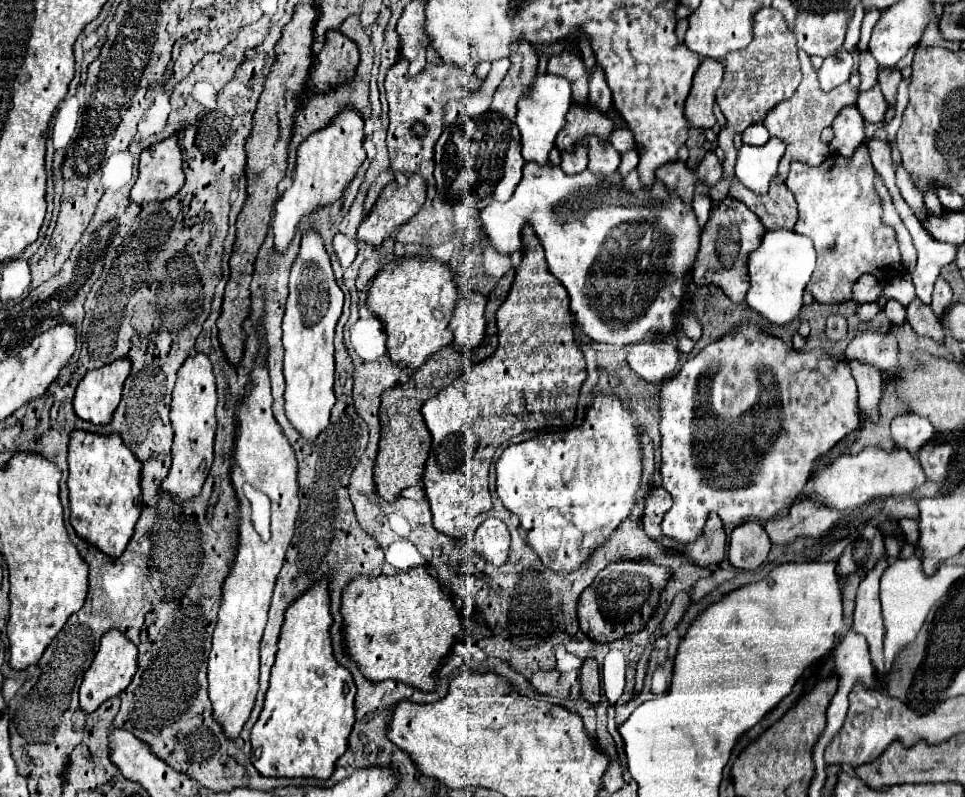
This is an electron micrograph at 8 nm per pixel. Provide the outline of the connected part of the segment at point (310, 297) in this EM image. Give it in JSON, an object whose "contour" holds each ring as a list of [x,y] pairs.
{"contour":[[[316,232],[302,238],[298,258],[290,274],[290,296],[282,322],[284,344],[284,376],[286,376],[286,416],[304,440],[316,440],[330,424],[334,396],[334,328],[342,314],[344,294],[334,280],[330,256]]]}

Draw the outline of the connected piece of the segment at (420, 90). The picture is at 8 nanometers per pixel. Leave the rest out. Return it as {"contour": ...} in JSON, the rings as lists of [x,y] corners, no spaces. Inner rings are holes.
{"contour":[[[398,58],[398,62],[388,70],[384,88],[386,88],[386,100],[390,106],[388,118],[388,136],[386,146],[390,152],[390,168],[394,172],[418,172],[422,160],[432,160],[432,148],[436,140],[440,138],[446,122],[444,122],[444,104],[450,100],[460,100],[470,94],[474,94],[484,84],[482,78],[468,76],[464,68],[452,64],[452,62],[438,62],[428,64],[420,74],[410,76],[408,74],[408,60]]]}

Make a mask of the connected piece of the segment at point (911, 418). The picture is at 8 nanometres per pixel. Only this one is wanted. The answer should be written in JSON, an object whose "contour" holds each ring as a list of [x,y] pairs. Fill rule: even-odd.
{"contour":[[[902,414],[892,420],[892,438],[898,448],[908,450],[912,456],[932,438],[934,428],[928,420],[914,414]]]}

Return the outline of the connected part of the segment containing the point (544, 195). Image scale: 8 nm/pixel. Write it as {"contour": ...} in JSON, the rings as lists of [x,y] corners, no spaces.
{"contour":[[[524,164],[524,176],[516,186],[512,198],[504,204],[490,204],[480,212],[482,228],[490,240],[490,246],[502,254],[514,254],[522,250],[520,230],[526,222],[534,226],[540,238],[548,272],[560,280],[568,290],[570,310],[582,324],[584,332],[594,342],[606,342],[616,346],[636,342],[660,342],[660,334],[676,328],[678,310],[684,298],[684,290],[692,284],[688,272],[696,260],[700,230],[694,210],[676,196],[668,196],[664,186],[656,180],[654,188],[640,184],[636,170],[624,180],[618,172],[608,178],[592,176],[588,170],[568,176],[560,166]]]}

